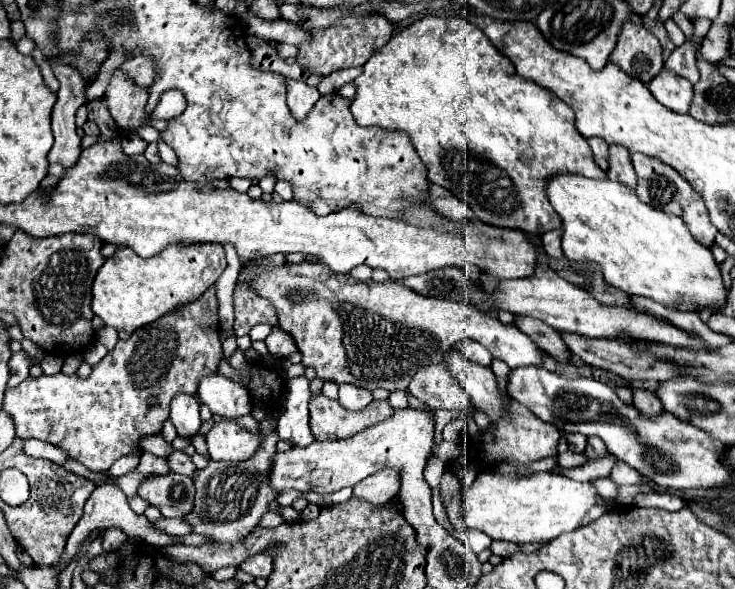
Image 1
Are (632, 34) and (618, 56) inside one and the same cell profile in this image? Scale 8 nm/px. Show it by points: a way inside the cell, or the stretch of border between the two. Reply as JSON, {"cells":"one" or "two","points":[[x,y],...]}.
{"cells":"one","points":[[633,49]]}

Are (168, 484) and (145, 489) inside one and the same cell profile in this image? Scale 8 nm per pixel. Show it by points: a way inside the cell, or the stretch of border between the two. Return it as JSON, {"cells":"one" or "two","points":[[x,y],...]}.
{"cells":"one","points":[[157,487]]}

